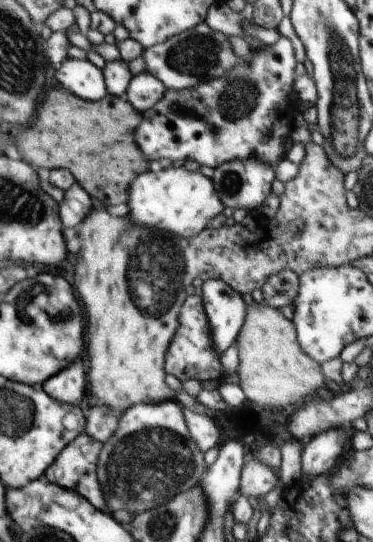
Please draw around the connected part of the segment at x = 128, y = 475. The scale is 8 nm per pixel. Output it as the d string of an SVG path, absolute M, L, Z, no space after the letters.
M165 400L153 404L135 404L120 416L115 434L103 443L97 460L97 480L101 484L103 496L111 512L125 510L129 514L139 514L143 510L157 508L167 500L175 498L182 491L187 492L202 482L206 472L204 452L197 448L185 422L183 407L178 402Z

